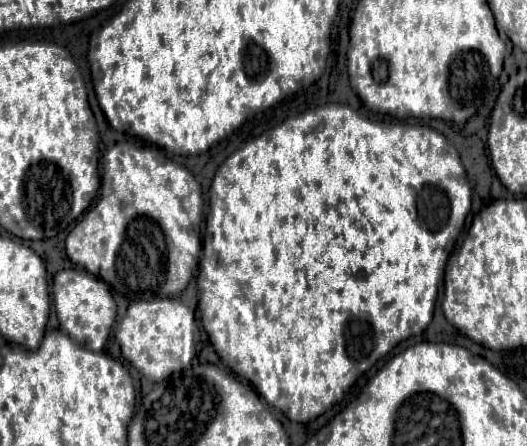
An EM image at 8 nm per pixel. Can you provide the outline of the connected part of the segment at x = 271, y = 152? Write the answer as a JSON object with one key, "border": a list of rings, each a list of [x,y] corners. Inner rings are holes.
{"border":[[[328,103],[290,117],[278,127],[253,137],[220,165],[210,187],[210,211],[197,278],[198,309],[202,327],[210,335],[210,343],[214,345],[220,359],[236,375],[248,379],[256,391],[290,421],[308,423],[316,419],[334,403],[338,403],[354,385],[354,381],[392,347],[412,335],[420,335],[428,327],[447,259],[454,249],[460,229],[464,227],[470,201],[472,189],[468,185],[458,151],[446,141],[442,133],[428,126],[400,121],[378,122],[363,116],[349,105]],[[376,269],[380,269],[380,275],[370,275]],[[358,271],[364,271],[362,279],[358,279]],[[250,299],[254,301],[256,315],[250,315]]]}

